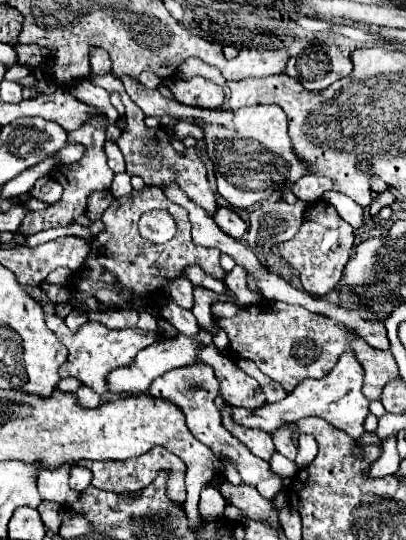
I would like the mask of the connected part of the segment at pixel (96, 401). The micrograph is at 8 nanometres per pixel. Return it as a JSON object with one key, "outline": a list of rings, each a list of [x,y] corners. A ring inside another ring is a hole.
{"outline":[[[81,386],[81,388],[77,390],[77,396],[79,396],[79,402],[81,402],[85,408],[97,408],[97,406],[103,404],[103,398],[101,398],[97,392],[93,392],[91,388],[87,388],[87,386]]]}

